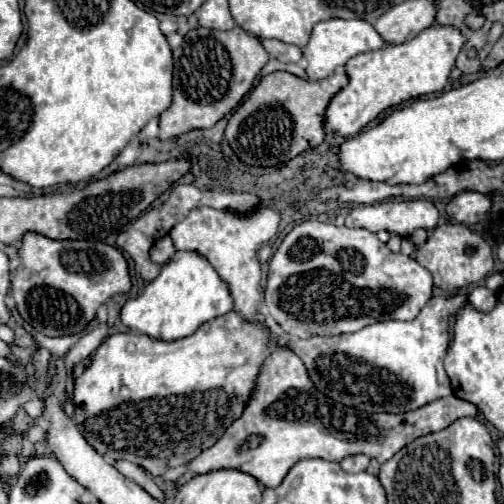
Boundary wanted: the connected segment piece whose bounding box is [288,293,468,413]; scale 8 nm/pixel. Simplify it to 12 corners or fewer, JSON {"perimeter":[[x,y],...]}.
{"perimeter":[[434,295],[414,321],[290,339],[314,385],[366,413],[452,395],[450,317]]}

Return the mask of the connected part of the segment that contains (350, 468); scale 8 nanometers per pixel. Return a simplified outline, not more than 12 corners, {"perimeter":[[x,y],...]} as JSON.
{"perimeter":[[352,455],[340,461],[346,473],[366,471],[370,459],[366,455]]}

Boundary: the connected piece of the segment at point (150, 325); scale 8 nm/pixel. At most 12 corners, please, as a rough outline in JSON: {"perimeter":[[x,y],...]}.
{"perimeter":[[176,251],[122,323],[154,339],[192,335],[234,309],[206,257]]}

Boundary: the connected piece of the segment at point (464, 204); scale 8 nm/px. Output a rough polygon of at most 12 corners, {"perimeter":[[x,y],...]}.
{"perimeter":[[458,193],[446,207],[458,223],[474,225],[492,209],[492,197]]}

